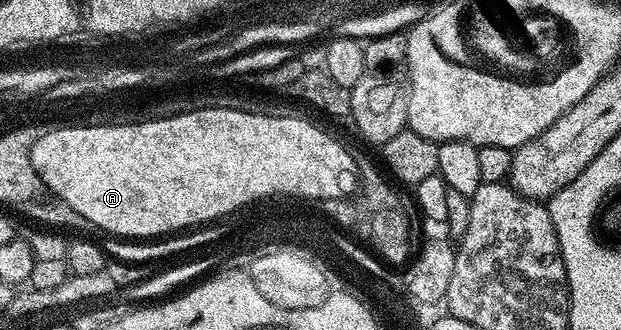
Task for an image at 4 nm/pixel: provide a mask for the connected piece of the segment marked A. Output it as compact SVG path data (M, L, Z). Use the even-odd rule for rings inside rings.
M209 108L182 110L180 120L164 120L161 124L141 124L141 128L88 128L87 130L66 130L53 132L53 136L45 136L41 144L35 145L33 160L35 167L41 168L41 176L57 188L57 197L77 210L83 218L89 220L94 229L102 228L105 234L122 238L161 238L166 234L177 234L194 226L205 226L210 222L220 221L220 216L249 204L252 200L261 200L264 196L302 196L305 200L341 200L349 198L358 191L359 178L349 162L349 156L328 136L320 132L313 124L300 120L297 114L287 117L266 116L259 111L254 116L237 116L237 112L213 112Z

